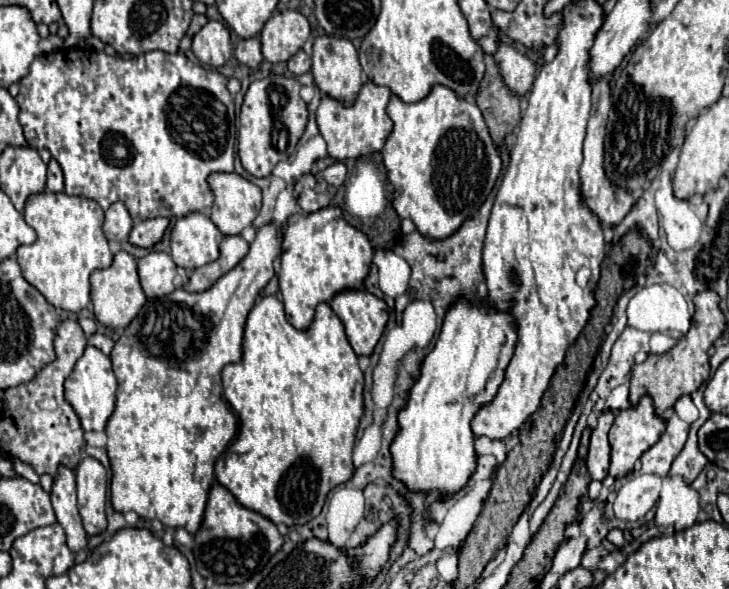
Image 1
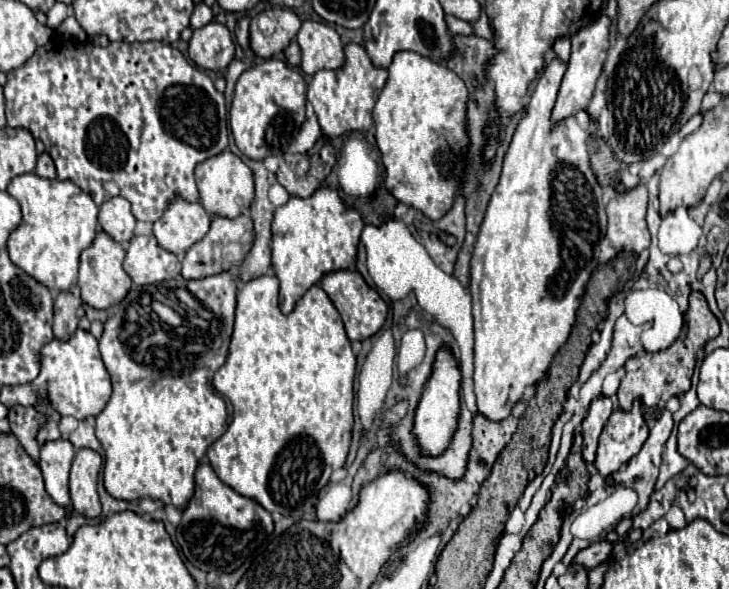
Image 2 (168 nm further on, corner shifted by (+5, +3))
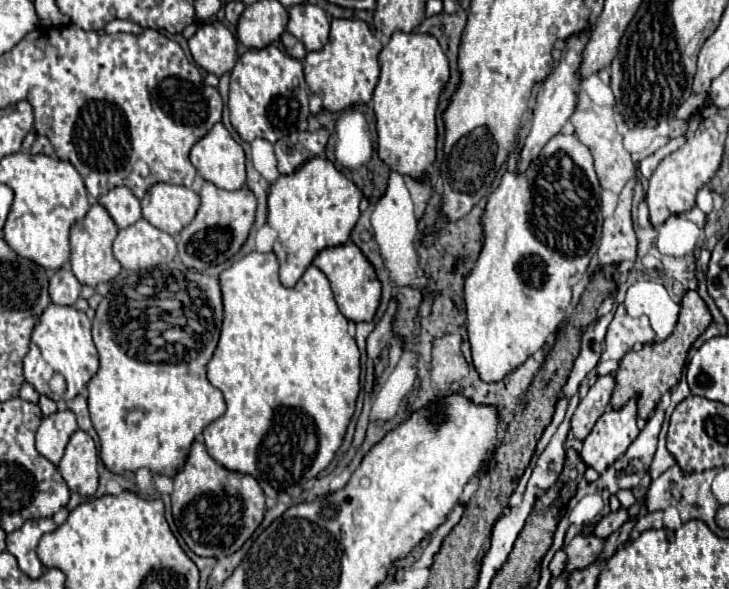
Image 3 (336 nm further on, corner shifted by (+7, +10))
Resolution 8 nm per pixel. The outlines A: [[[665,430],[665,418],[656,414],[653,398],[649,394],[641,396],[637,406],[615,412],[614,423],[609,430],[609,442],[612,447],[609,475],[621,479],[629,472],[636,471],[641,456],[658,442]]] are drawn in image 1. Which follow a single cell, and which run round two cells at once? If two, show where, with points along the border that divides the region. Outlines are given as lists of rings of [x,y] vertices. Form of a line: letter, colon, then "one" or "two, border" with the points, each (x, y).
A: one

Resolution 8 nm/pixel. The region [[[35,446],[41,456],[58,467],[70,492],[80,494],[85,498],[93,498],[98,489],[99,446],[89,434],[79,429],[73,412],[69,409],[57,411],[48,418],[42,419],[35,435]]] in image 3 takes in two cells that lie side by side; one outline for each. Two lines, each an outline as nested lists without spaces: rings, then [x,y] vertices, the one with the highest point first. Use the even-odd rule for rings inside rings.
[[[69,409],[57,411],[42,419],[35,435],[37,452],[54,466],[59,467],[69,439],[78,429],[76,416]]]
[[[83,430],[71,436],[58,467],[70,492],[93,498],[98,489],[98,451],[99,446]]]

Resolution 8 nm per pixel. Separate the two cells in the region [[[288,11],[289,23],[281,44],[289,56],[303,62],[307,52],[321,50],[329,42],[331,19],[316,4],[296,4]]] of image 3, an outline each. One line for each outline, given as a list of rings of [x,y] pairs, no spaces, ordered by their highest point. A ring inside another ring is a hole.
[[[303,3],[291,6],[286,32],[293,34],[307,52],[321,50],[329,42],[331,19],[316,4]]]
[[[285,31],[280,39],[281,44],[283,44],[284,51],[287,51],[289,56],[292,56],[292,58],[296,58],[302,62],[304,61],[305,55],[307,55],[307,50],[305,50],[305,46],[303,46],[297,38],[293,37],[293,34]]]

